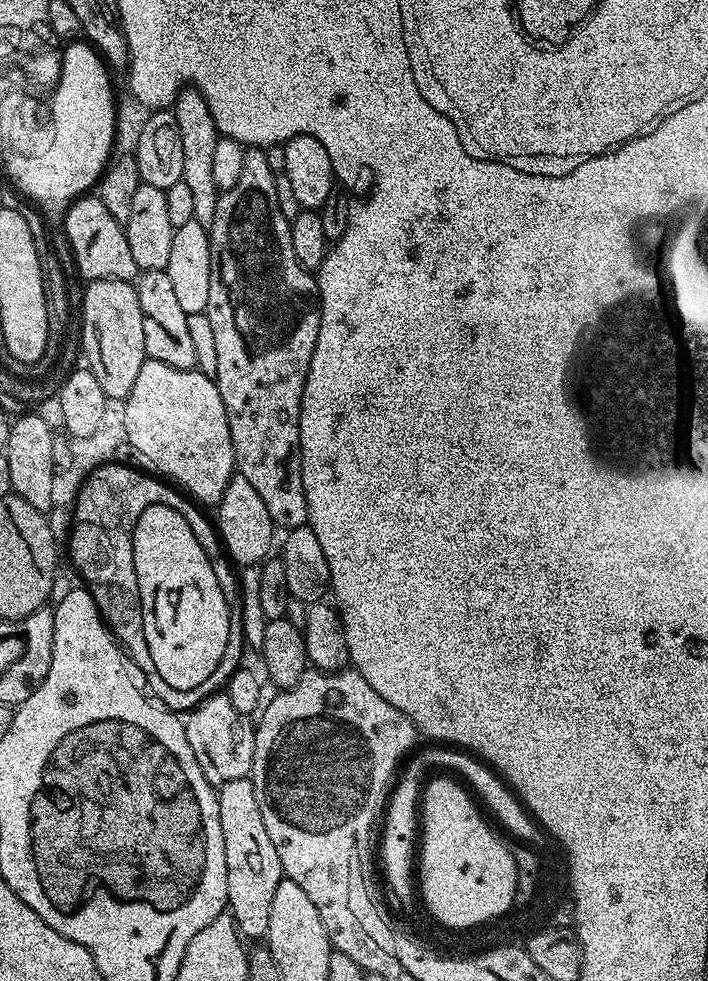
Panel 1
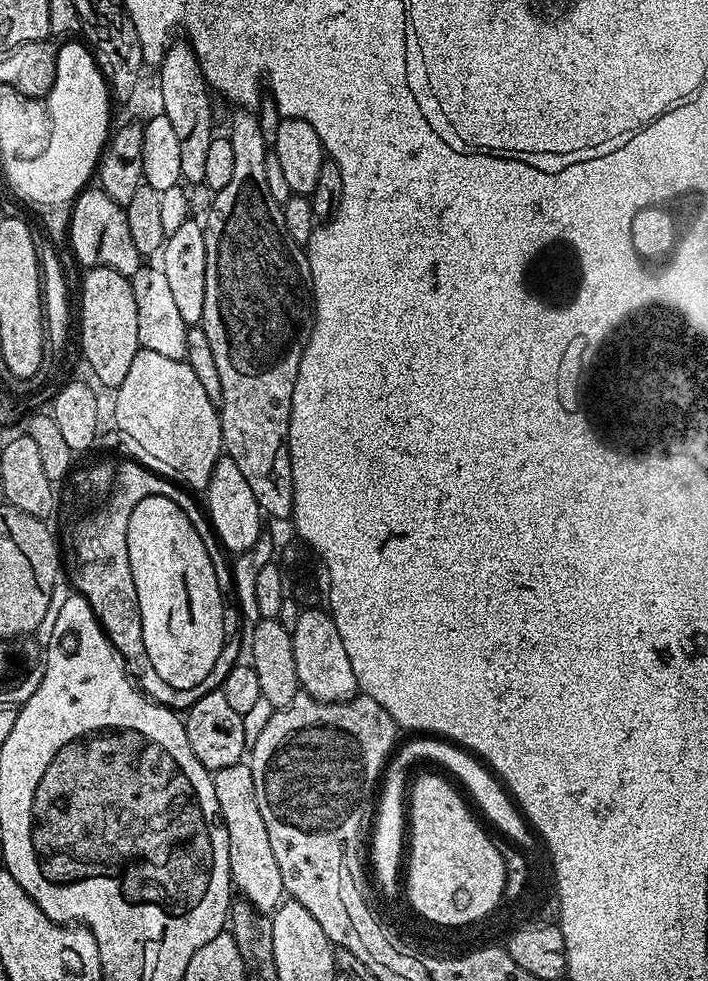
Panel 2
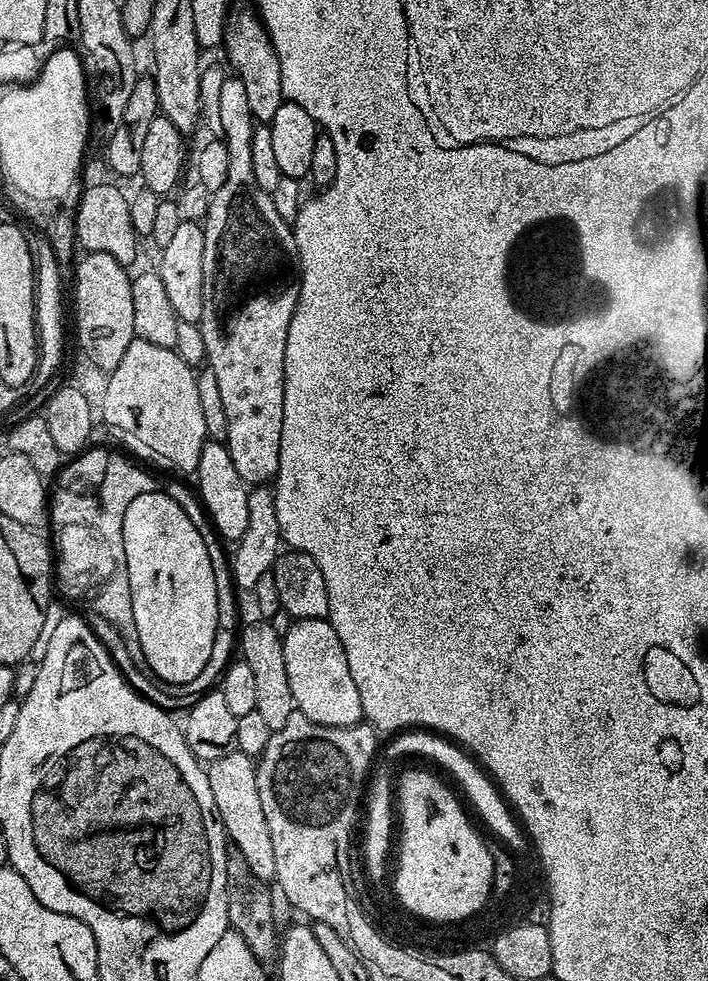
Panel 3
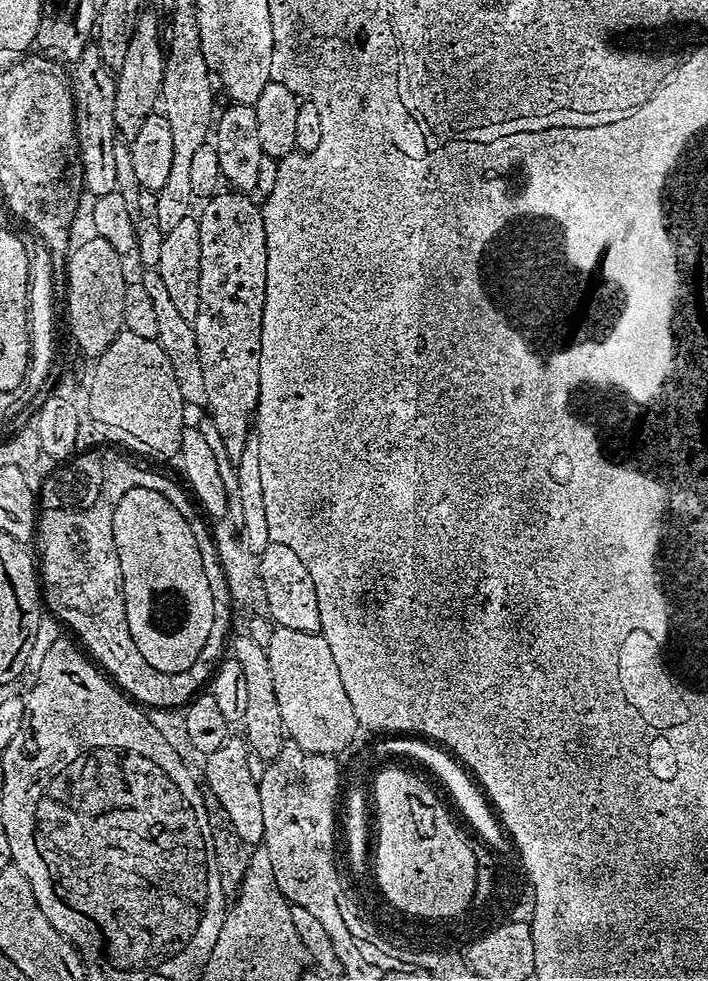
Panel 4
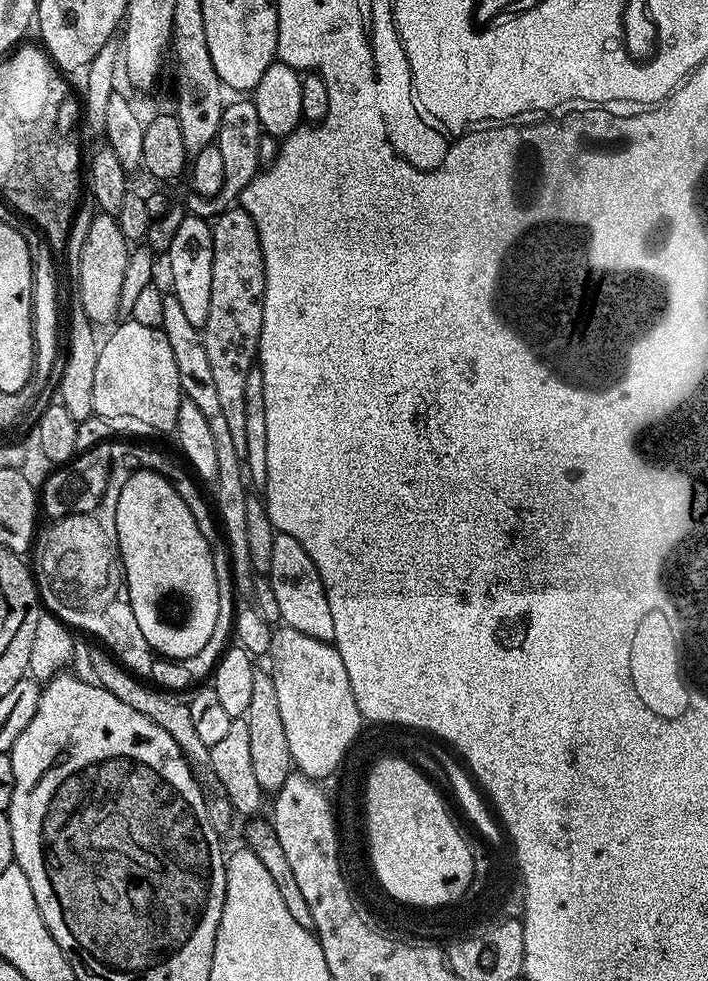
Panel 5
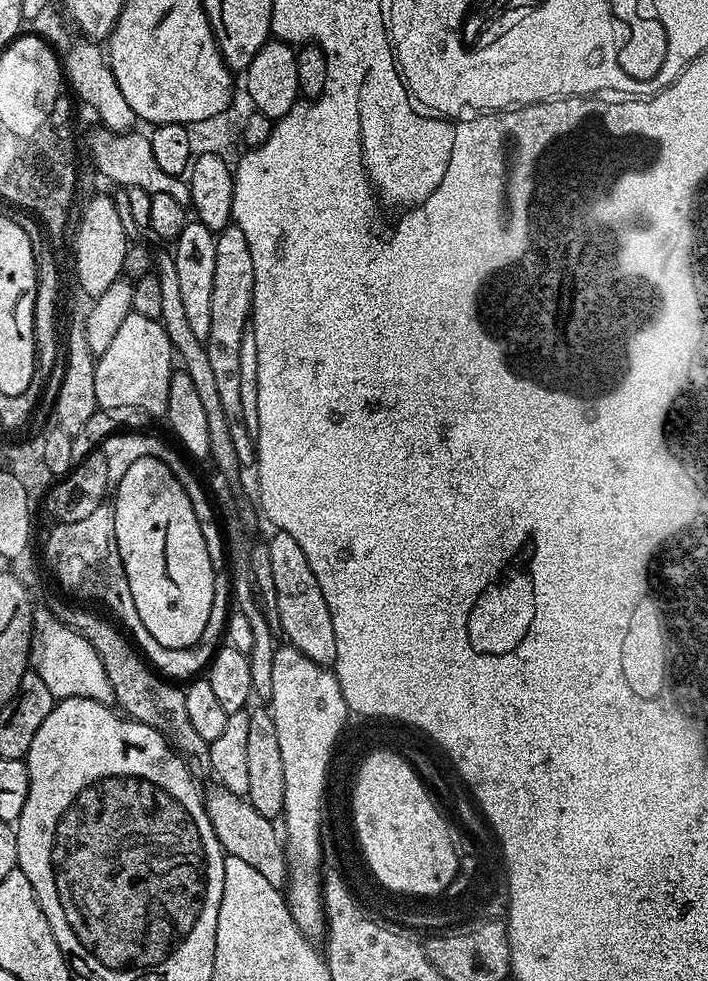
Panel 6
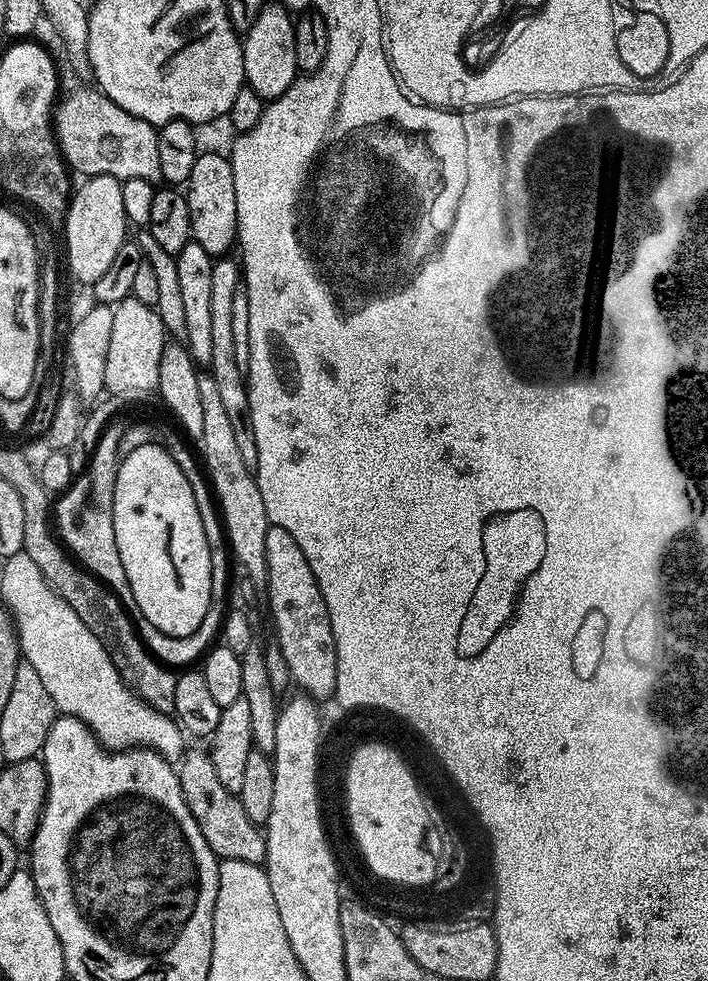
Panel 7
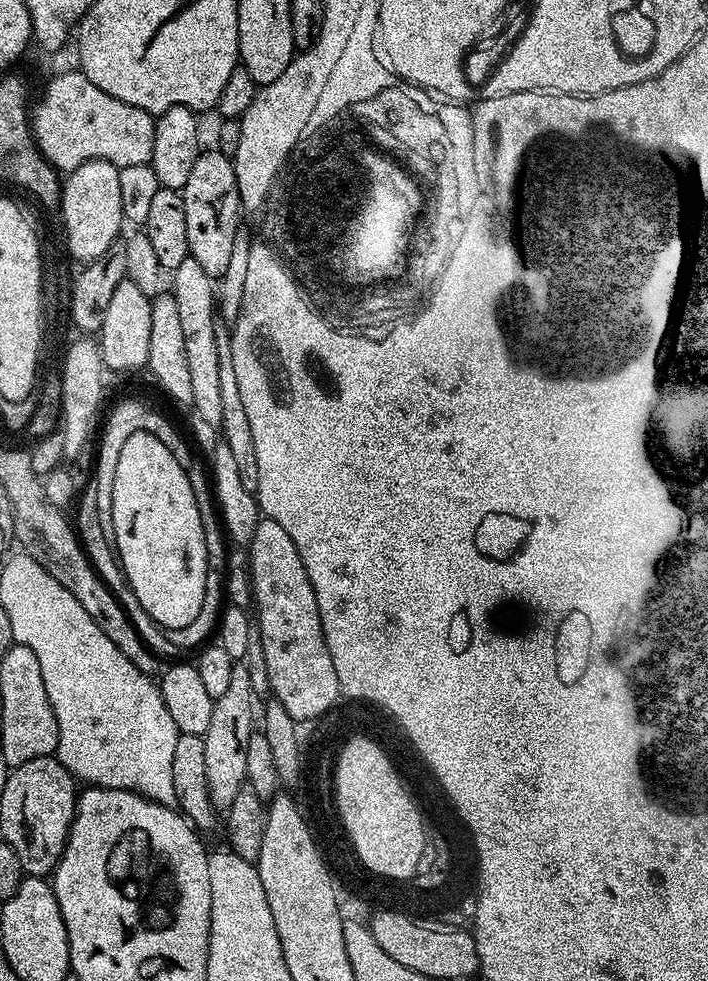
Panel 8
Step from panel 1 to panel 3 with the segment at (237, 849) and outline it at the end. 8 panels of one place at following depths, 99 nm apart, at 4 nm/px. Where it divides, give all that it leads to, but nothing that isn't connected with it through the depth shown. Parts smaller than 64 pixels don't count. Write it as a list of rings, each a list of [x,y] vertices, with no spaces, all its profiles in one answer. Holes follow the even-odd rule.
[[[241,750],[228,752],[222,758],[207,765],[210,794],[214,794],[214,806],[231,847],[237,848],[246,858],[247,865],[259,880],[275,881],[274,842],[270,842],[270,826],[266,826],[266,813],[262,810],[262,798],[258,798],[257,761]]]

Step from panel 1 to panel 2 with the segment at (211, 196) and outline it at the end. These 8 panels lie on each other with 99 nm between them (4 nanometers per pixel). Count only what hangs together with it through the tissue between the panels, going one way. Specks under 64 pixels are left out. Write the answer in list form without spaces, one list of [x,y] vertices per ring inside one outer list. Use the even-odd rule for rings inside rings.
[[[187,41],[171,43],[163,61],[158,66],[158,90],[162,104],[162,114],[170,119],[174,134],[178,137],[181,155],[180,174],[187,182],[203,183],[206,172],[207,149],[214,135],[212,100],[210,89],[205,82],[204,72],[191,45]]]

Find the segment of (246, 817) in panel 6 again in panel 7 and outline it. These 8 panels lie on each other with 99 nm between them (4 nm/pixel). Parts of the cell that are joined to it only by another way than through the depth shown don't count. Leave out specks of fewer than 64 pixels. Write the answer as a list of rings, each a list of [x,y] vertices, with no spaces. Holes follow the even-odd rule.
[[[185,751],[178,764],[178,775],[182,798],[186,798],[186,806],[190,806],[190,814],[194,814],[194,822],[198,822],[202,838],[206,838],[206,846],[214,850],[216,857],[263,865],[266,854],[264,832],[254,822],[250,822],[250,818],[246,818],[246,810],[242,810],[239,795],[228,792],[226,786],[222,786],[211,755],[207,751]]]

